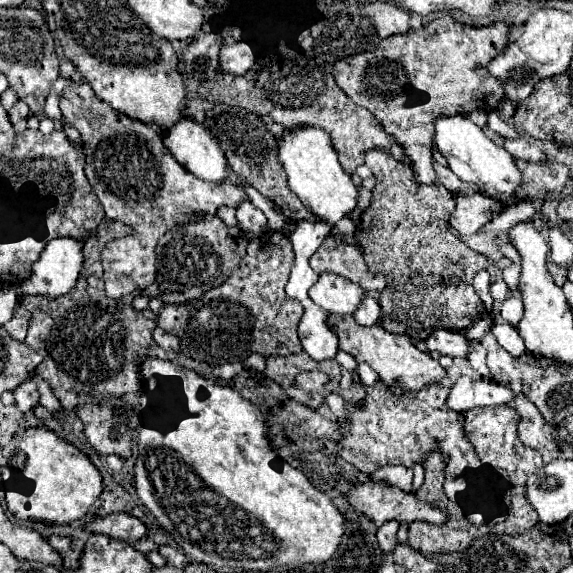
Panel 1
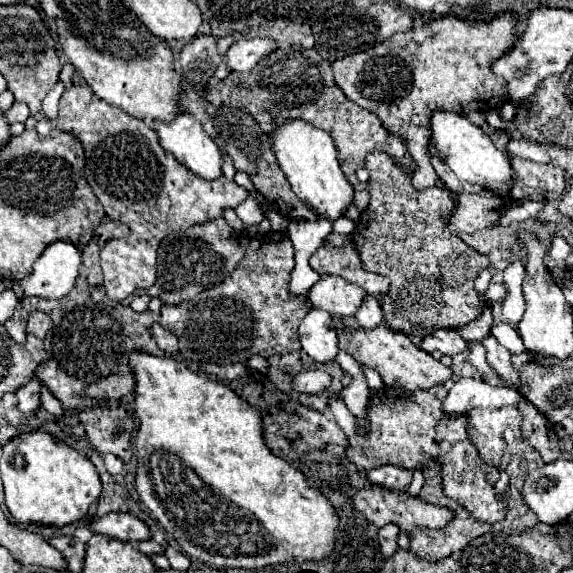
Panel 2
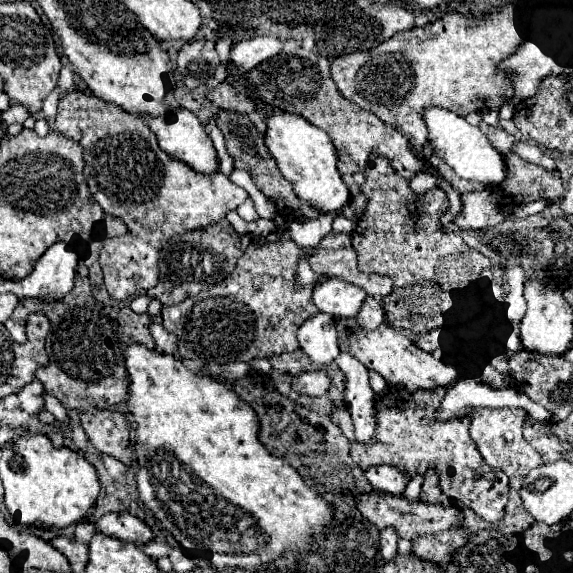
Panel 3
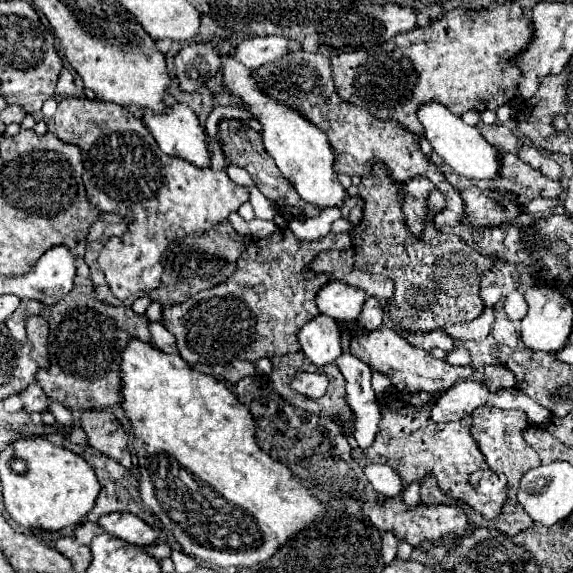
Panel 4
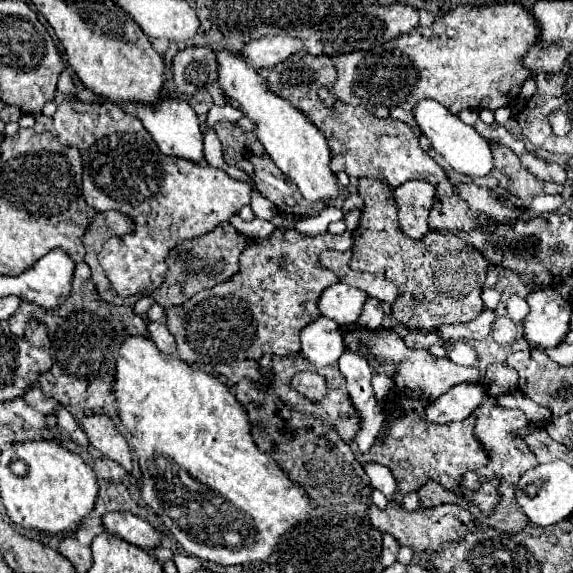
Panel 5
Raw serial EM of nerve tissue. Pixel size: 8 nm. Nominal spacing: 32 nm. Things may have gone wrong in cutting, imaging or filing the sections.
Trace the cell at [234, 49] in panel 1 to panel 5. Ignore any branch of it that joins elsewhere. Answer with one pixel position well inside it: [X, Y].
[267, 52]

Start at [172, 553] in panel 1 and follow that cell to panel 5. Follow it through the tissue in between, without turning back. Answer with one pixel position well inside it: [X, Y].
[186, 564]

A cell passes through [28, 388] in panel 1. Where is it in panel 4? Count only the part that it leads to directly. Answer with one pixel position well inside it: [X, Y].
[34, 399]

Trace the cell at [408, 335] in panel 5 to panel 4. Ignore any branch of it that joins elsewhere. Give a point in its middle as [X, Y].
[436, 339]

